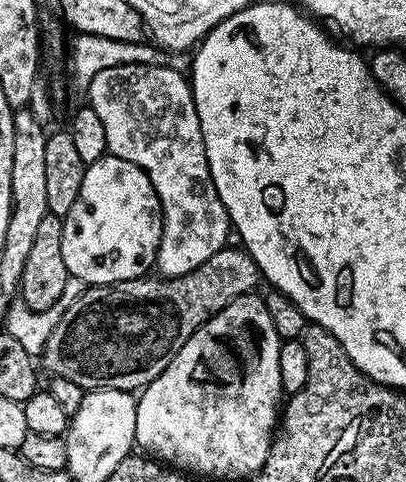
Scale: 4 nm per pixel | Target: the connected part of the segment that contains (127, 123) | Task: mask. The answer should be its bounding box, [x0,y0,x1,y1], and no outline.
[86,63,230,278]

